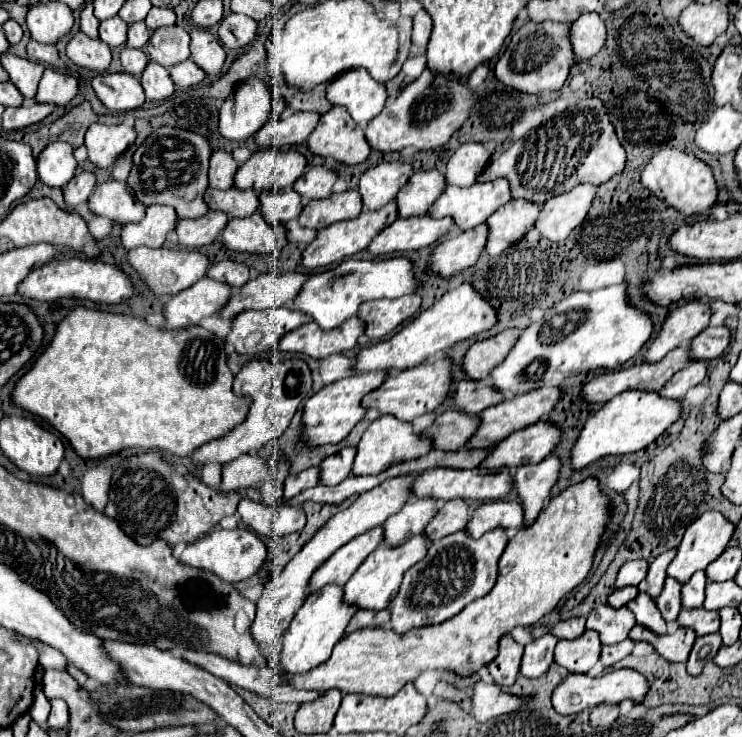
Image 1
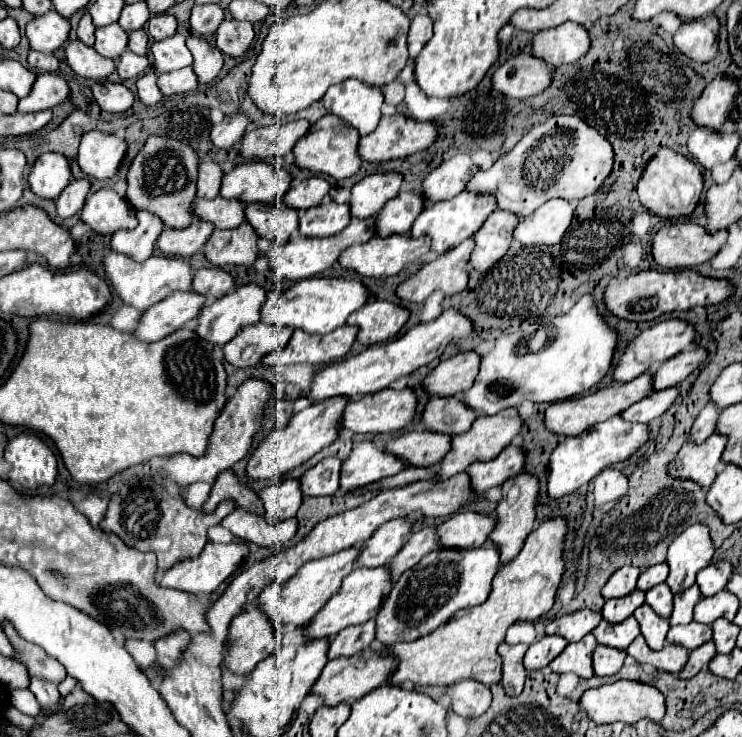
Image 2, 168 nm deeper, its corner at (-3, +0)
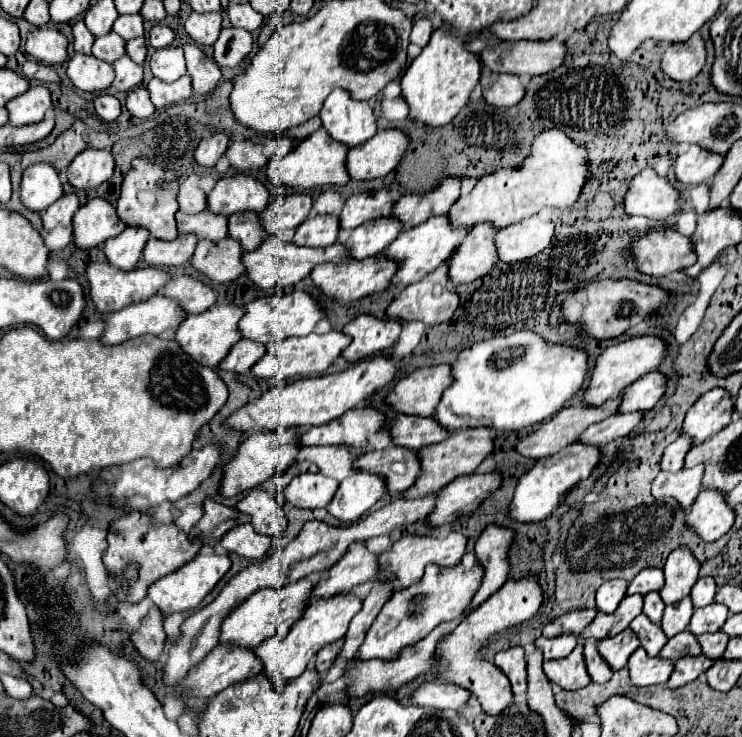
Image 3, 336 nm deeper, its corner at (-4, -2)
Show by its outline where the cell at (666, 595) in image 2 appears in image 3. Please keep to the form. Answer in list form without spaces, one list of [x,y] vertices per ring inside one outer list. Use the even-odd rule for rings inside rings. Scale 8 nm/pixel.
[[[652,592],[644,596],[644,606],[642,606],[642,614],[646,614],[652,622],[660,622],[662,614],[664,614],[664,602],[660,602],[660,594]]]

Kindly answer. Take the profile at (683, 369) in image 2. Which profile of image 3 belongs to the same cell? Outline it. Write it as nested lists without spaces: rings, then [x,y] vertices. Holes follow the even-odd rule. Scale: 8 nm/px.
[[[648,372],[634,384],[622,390],[622,402],[618,406],[618,414],[628,412],[646,412],[654,408],[654,404],[662,398],[666,390],[666,378],[660,372]]]

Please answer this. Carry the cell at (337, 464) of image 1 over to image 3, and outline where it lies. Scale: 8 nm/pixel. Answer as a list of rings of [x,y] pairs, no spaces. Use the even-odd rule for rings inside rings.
[[[300,474],[296,476],[282,492],[282,498],[286,504],[302,510],[316,510],[328,506],[334,492],[338,488],[338,482],[334,478],[326,478],[322,474]]]

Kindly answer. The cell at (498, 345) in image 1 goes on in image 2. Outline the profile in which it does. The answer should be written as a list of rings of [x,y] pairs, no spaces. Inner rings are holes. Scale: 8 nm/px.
[[[473,350],[461,352],[449,360],[443,360],[427,378],[425,388],[437,396],[455,396],[471,388],[475,376],[479,374],[481,356]]]

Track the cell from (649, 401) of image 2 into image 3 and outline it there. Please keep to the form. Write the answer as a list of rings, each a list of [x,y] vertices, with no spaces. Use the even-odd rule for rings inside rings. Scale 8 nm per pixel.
[[[640,412],[608,416],[606,420],[588,426],[588,430],[584,430],[578,436],[578,442],[600,448],[600,446],[604,446],[604,444],[608,444],[608,442],[612,442],[616,438],[624,438],[640,420],[642,420]]]

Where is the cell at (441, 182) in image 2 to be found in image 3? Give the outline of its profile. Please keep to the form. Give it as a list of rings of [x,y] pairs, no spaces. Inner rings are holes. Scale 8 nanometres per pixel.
[[[444,178],[432,194],[404,194],[392,208],[392,218],[402,222],[402,230],[426,222],[430,216],[448,214],[460,196],[460,178]]]

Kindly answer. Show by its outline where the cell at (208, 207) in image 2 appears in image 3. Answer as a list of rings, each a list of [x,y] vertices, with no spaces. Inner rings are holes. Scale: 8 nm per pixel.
[[[204,210],[200,214],[176,212],[176,228],[180,234],[194,234],[196,238],[220,242],[228,236],[228,230],[224,230],[224,226],[228,226],[228,218],[220,218],[210,210]]]

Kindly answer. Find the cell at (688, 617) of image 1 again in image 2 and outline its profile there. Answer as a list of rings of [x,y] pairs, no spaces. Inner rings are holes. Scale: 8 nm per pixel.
[[[691,622],[685,626],[671,626],[667,634],[667,642],[671,644],[681,644],[687,650],[695,650],[701,644],[709,642],[713,638],[713,628],[711,624],[701,624],[701,622]]]

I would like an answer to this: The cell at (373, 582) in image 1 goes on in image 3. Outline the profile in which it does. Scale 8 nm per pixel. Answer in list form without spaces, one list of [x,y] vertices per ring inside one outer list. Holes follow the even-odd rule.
[[[340,594],[324,602],[310,602],[306,612],[294,622],[294,626],[290,628],[284,640],[272,636],[272,638],[266,638],[260,646],[256,646],[254,654],[262,660],[262,672],[268,680],[272,680],[274,690],[280,690],[284,684],[298,678],[308,668],[308,664],[312,662],[312,658],[322,646],[344,638],[344,634],[348,632],[350,620],[360,612],[360,606],[362,606],[362,600],[358,600],[354,594]]]

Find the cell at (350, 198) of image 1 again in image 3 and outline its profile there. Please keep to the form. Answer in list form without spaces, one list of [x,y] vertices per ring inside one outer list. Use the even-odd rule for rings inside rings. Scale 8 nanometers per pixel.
[[[312,214],[306,218],[294,234],[294,244],[296,246],[312,246],[312,248],[326,248],[336,242],[338,236],[338,216],[320,216]]]

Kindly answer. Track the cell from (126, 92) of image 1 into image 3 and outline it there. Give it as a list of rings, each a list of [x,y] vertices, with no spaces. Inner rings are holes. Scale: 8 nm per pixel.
[[[100,94],[94,98],[94,110],[104,122],[114,122],[120,116],[120,102],[110,94]]]

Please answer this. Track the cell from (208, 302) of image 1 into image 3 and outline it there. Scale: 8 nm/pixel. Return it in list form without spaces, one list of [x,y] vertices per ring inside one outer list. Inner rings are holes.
[[[152,296],[144,302],[130,304],[118,312],[106,314],[102,318],[104,332],[100,336],[102,344],[122,344],[124,340],[152,334],[158,336],[170,326],[178,326],[186,318],[180,312],[180,304],[172,298]]]

